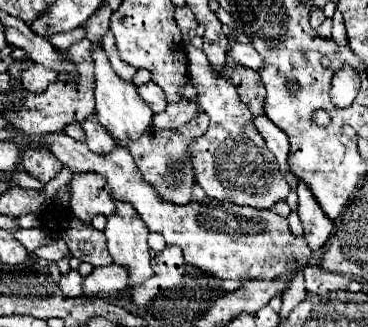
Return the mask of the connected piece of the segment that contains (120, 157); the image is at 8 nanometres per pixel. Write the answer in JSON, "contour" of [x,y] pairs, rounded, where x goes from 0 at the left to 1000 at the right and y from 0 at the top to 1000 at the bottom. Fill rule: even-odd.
{"contour":[[[122,413],[117,437],[128,456],[177,505],[209,529],[258,523],[285,541],[307,602],[356,621],[405,706],[427,706],[454,743],[476,743],[497,761],[503,798],[590,853],[753,853],[785,841],[807,823],[829,823],[845,792],[845,761],[823,725],[796,725],[780,670],[747,657],[742,645],[709,645],[688,633],[644,633],[633,621],[514,621],[470,627],[421,596],[421,578],[389,554],[351,456],[313,450],[296,474],[258,474],[231,437],[160,413]]]}

